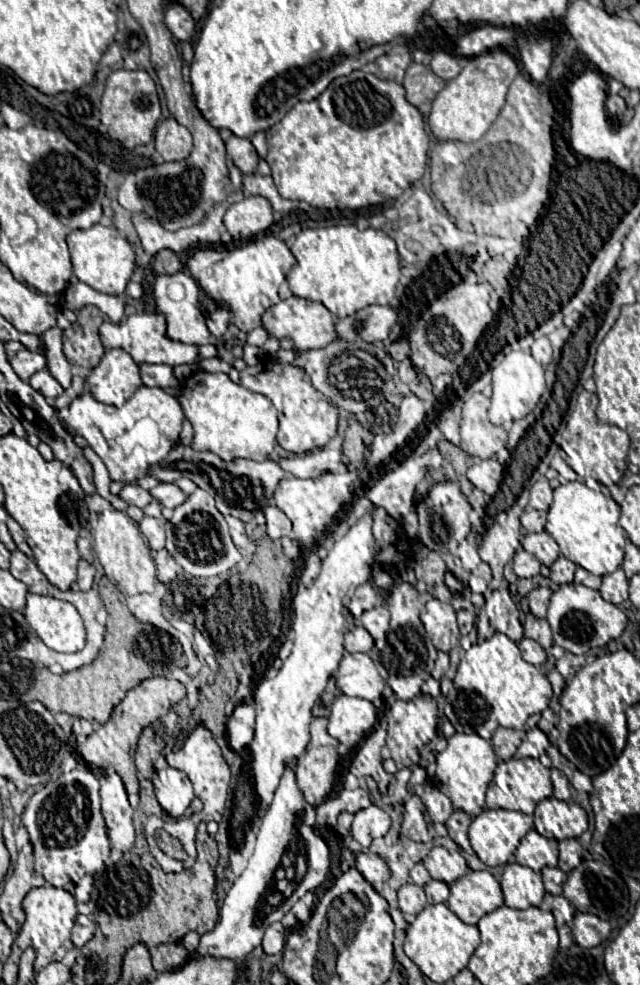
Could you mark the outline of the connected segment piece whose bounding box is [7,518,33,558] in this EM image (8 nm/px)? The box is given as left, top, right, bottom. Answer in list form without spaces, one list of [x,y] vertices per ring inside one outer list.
[[[9,518],[7,520],[7,526],[9,526],[9,532],[11,532],[11,536],[13,536],[13,540],[15,540],[15,544],[17,544],[17,548],[23,552],[23,554],[27,554],[29,558],[33,556],[33,552],[31,552],[31,548],[27,546],[27,542],[25,542],[25,532],[23,532],[23,528],[13,520],[13,518]]]

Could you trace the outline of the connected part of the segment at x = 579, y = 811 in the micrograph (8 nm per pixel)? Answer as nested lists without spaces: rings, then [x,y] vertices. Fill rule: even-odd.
[[[551,796],[537,804],[534,828],[546,838],[579,838],[587,830],[587,814],[581,806]]]

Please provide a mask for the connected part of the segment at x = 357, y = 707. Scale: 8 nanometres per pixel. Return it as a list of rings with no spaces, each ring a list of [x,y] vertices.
[[[341,694],[331,706],[329,734],[345,746],[357,746],[375,724],[375,718],[375,706],[369,700]]]

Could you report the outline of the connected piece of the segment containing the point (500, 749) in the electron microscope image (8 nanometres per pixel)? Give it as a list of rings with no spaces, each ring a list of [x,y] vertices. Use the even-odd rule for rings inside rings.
[[[499,727],[491,739],[496,756],[499,756],[499,759],[503,761],[511,759],[525,735],[526,732],[524,730]]]

